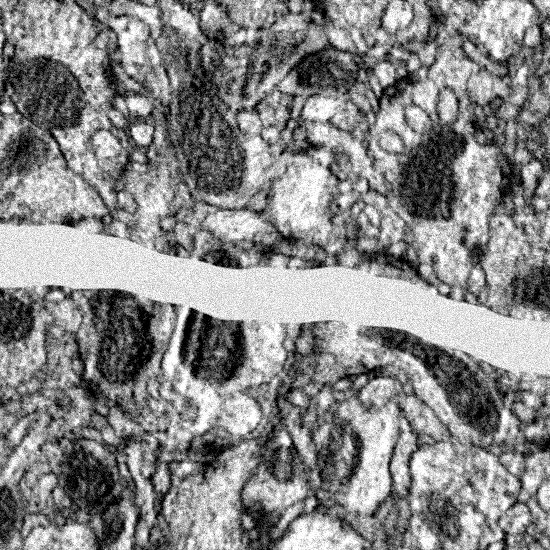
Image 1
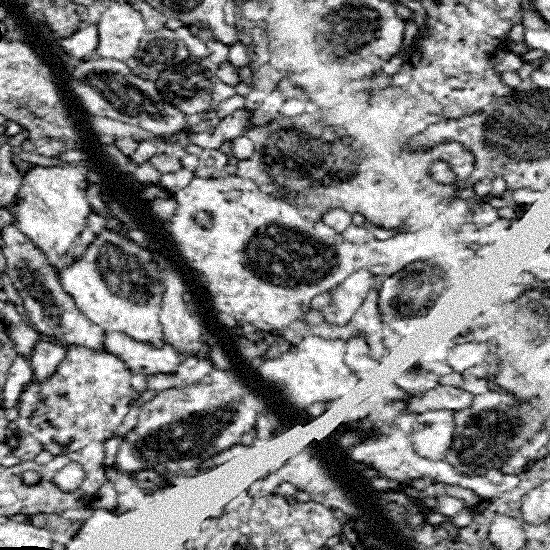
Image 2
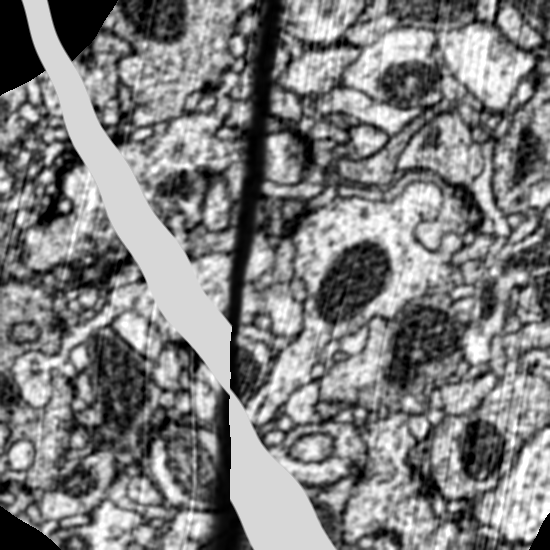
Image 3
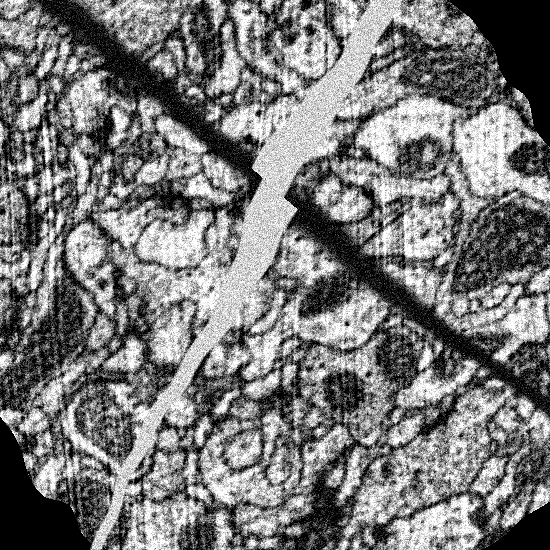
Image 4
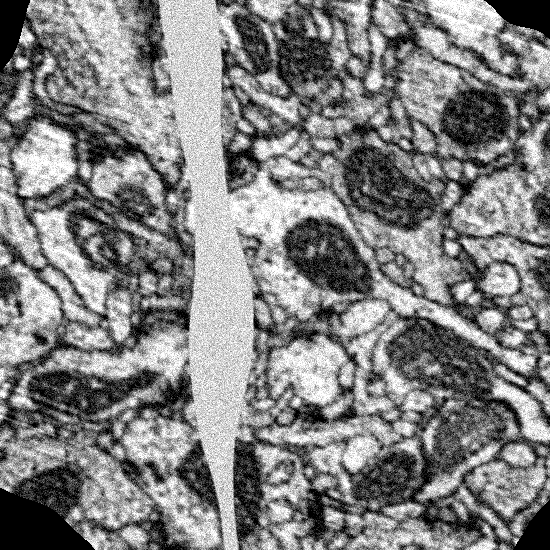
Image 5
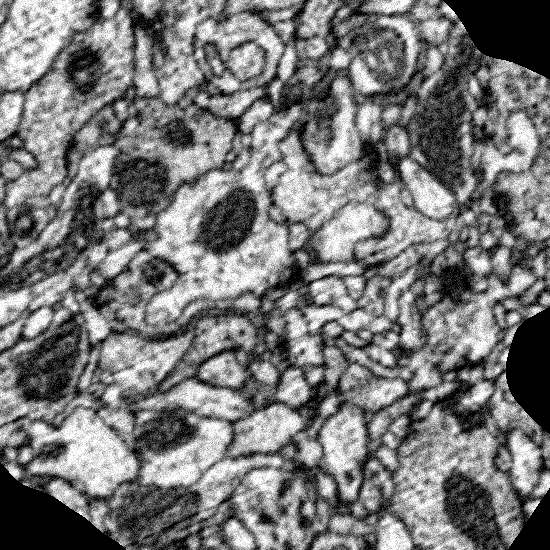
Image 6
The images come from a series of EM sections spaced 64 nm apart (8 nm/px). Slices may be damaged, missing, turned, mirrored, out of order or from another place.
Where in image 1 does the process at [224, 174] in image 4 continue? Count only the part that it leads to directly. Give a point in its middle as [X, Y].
[219, 168]

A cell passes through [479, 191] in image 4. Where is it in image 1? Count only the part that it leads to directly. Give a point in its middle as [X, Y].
[315, 542]

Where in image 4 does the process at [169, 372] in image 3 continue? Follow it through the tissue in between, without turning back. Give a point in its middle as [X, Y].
[102, 333]

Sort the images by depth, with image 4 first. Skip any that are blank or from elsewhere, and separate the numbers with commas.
4, 6, 3, 2, 5, 1

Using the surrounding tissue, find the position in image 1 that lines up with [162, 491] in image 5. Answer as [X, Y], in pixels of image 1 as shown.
[474, 219]

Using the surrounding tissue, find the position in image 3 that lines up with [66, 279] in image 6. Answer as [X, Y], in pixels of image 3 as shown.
[512, 242]

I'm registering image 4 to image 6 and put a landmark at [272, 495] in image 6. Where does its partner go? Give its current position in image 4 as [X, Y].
[306, 46]

